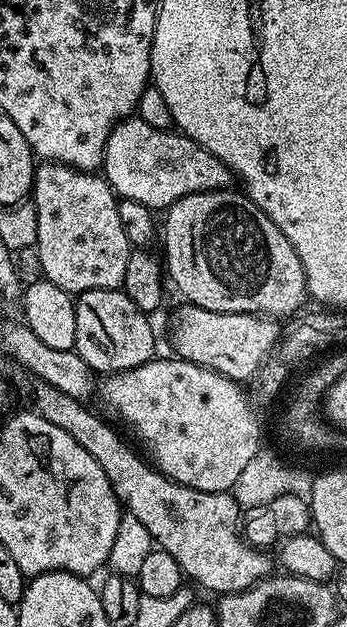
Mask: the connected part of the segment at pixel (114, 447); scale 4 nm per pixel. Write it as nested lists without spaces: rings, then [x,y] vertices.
[[[29,380],[28,389],[32,392],[31,408],[40,414],[42,419],[62,427],[85,451],[90,451],[94,459],[106,471],[106,479],[110,479],[112,489],[121,506],[132,514],[139,523],[142,523],[152,536],[153,542],[159,548],[165,549],[174,559],[178,559],[180,569],[184,572],[189,582],[197,581],[204,589],[209,589],[215,595],[225,593],[241,593],[242,590],[258,584],[273,572],[272,561],[267,557],[267,552],[261,551],[248,544],[242,536],[242,510],[235,496],[231,492],[207,493],[191,489],[189,485],[180,485],[171,481],[163,473],[157,471],[147,460],[142,461],[127,445],[120,441],[115,431],[100,417],[95,417],[87,408],[85,402],[75,401],[70,395],[58,391],[45,381]]]

